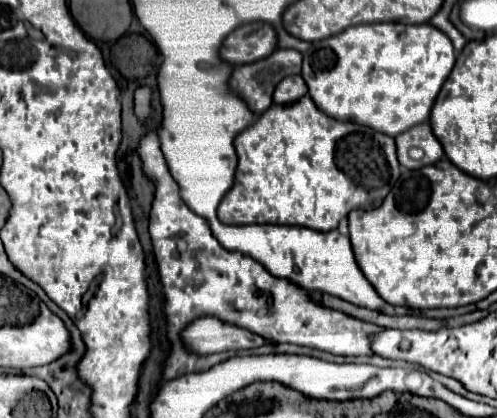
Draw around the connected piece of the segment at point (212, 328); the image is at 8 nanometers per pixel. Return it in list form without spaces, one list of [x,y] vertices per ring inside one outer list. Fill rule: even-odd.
[[[201,317],[183,331],[183,341],[193,353],[209,355],[231,349],[255,349],[265,345],[265,339],[247,329],[221,323],[215,317]]]

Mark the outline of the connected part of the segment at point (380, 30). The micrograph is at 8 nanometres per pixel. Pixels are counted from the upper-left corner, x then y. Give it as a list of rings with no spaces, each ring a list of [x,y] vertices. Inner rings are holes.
[[[369,23],[345,29],[339,35],[315,41],[303,55],[303,79],[309,87],[309,95],[315,105],[329,117],[341,121],[353,121],[373,127],[385,135],[399,135],[405,129],[427,121],[433,109],[433,101],[441,91],[455,65],[455,49],[451,39],[437,27],[403,25],[403,23]]]

